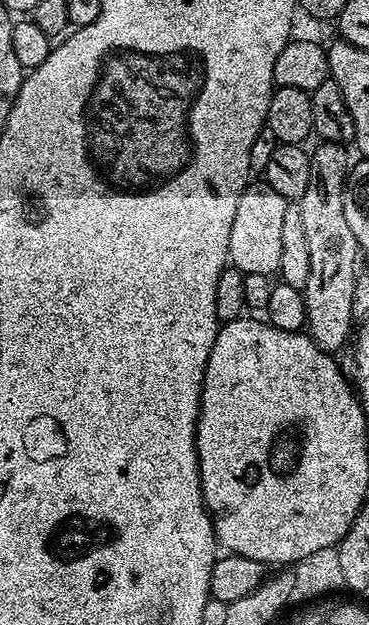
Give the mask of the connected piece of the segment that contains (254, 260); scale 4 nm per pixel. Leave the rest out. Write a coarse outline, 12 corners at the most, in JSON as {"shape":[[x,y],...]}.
{"shape":[[247,184],[232,219],[229,264],[270,277],[280,267],[288,202]]}

